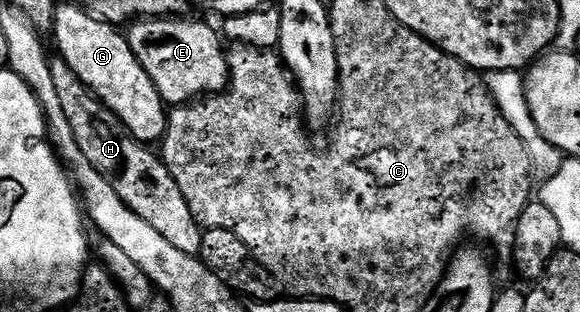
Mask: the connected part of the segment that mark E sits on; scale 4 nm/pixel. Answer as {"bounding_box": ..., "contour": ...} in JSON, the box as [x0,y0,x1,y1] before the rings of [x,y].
{"bounding_box":[127,16,229,107],"contour":[[[189,16],[142,18],[128,27],[127,37],[143,72],[151,76],[162,102],[170,107],[183,106],[204,94],[220,94],[229,84],[229,62],[226,51],[221,51],[222,39],[205,22],[192,22]]]}

